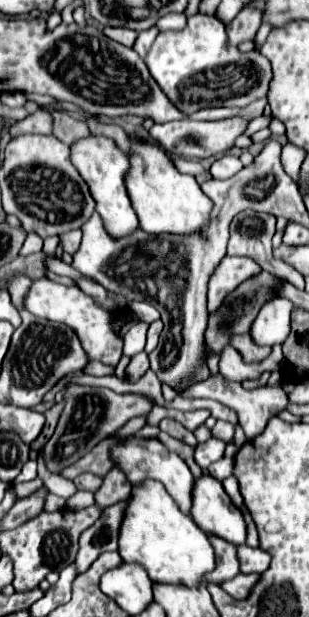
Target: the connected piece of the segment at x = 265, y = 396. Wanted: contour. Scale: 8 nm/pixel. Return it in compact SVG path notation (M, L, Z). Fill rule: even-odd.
M210 376L206 378L204 382L198 382L198 384L192 384L186 392L180 394L182 398L212 398L212 400L218 400L226 406L230 406L232 410L238 412L238 420L240 420L240 426L244 428L244 434L248 440L252 440L254 436L258 436L270 418L278 416L278 412L286 410L288 406L288 398L286 394L282 392L282 388L270 388L270 386L262 386L262 388L254 388L254 390L246 390L242 388L240 384L228 384L228 380L224 380L222 376Z

